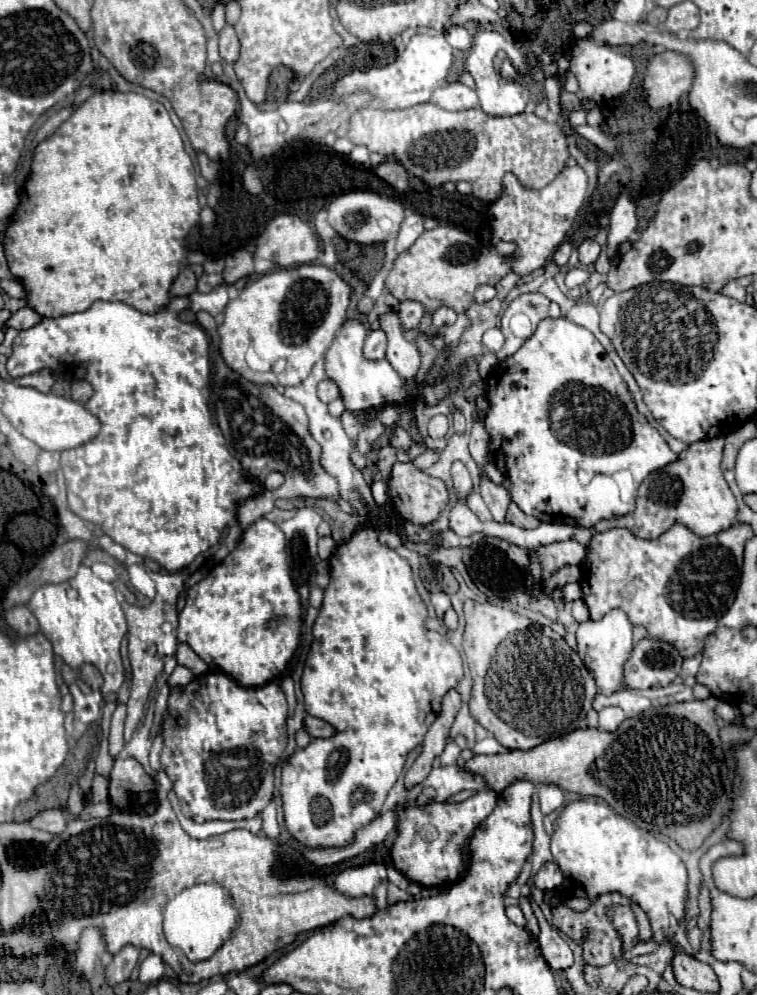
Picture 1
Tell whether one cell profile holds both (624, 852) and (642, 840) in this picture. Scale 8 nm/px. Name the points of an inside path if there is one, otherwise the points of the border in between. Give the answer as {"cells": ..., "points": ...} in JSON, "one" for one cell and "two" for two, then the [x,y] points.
{"cells":"one","points":[[637,849]]}

